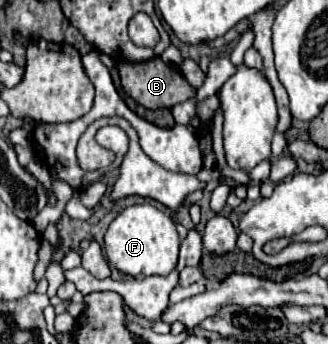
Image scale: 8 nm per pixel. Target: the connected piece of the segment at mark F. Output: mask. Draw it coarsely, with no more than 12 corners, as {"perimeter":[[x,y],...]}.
{"perimeter":[[150,204],[110,222],[110,266],[134,278],[170,274],[180,238]]}

